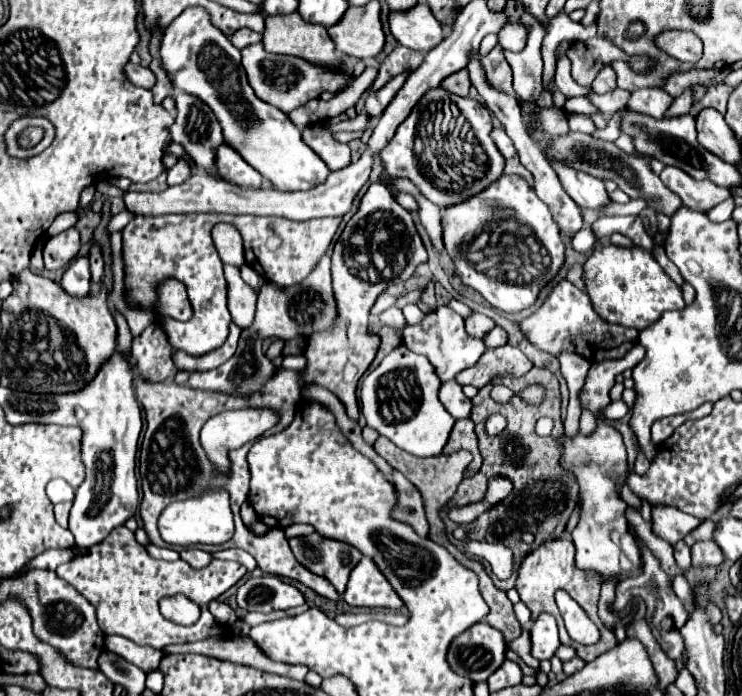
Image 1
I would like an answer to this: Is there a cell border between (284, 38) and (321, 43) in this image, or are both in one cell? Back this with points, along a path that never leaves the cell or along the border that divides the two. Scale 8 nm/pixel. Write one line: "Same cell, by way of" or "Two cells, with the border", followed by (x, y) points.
Same cell, by way of (303, 32)

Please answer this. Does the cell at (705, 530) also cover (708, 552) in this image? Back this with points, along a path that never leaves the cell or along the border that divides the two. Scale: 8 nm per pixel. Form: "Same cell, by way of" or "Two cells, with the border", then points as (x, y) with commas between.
Two cells, with the border (691, 548), (695, 545), (695, 542), (713, 539)

